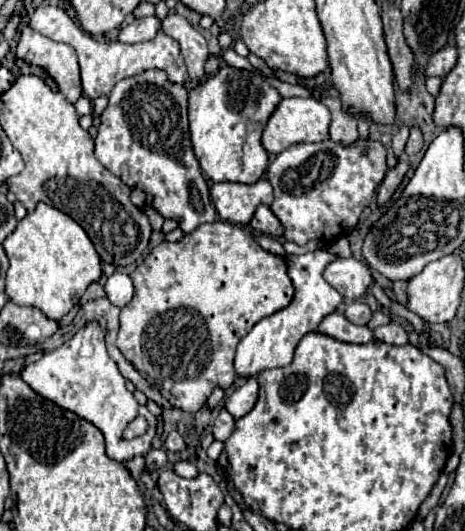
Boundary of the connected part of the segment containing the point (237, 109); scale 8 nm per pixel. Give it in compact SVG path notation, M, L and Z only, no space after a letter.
M222 66L214 76L190 90L188 120L190 140L202 172L212 182L254 184L268 168L268 152L262 148L262 130L280 94L262 76Z

